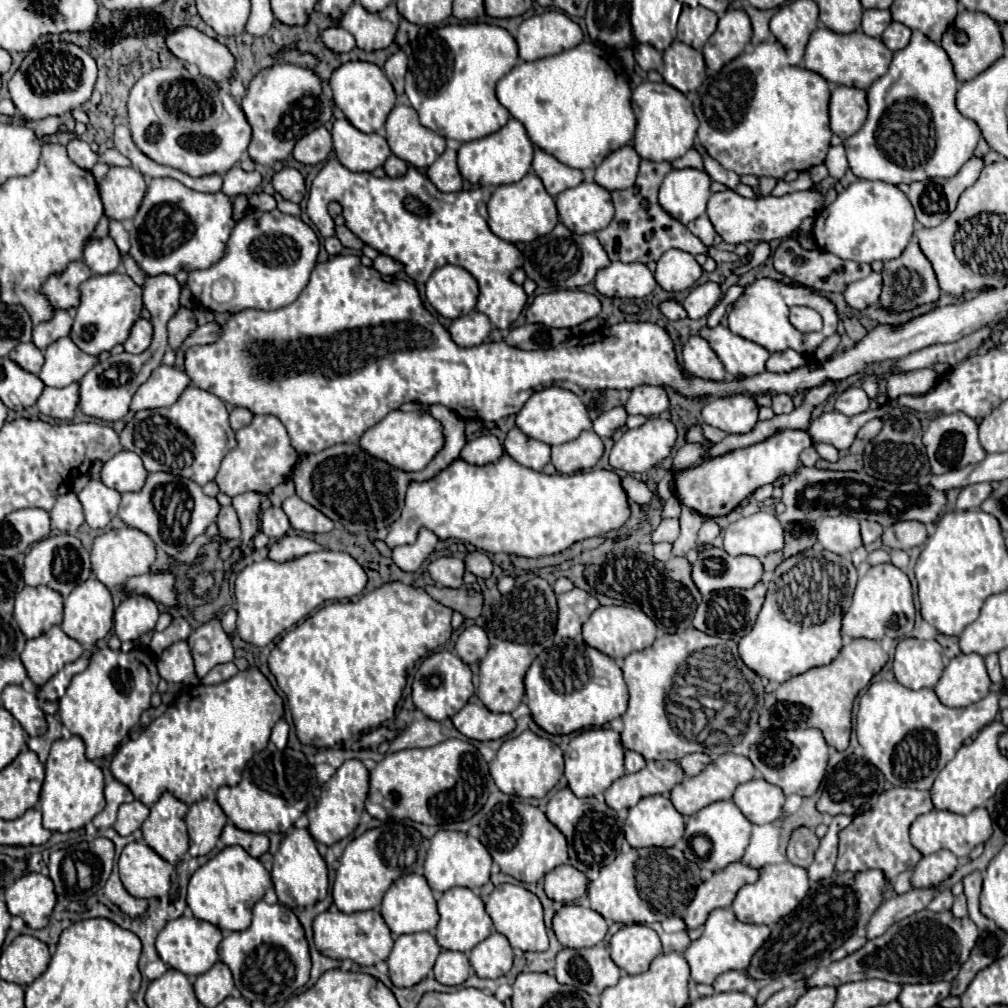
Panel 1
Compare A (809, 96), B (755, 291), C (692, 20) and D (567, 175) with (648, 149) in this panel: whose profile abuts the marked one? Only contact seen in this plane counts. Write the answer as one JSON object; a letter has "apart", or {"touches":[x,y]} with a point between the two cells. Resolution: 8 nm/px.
{"A":{"touches":[696,118]},"B":"apart","C":"apart","D":"apart"}

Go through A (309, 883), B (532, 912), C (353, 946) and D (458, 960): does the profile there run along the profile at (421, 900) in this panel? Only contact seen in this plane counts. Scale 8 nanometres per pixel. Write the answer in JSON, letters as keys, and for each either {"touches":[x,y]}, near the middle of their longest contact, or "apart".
{"A":"apart","B":"apart","C":{"touches":[386,924]},"D":"apart"}

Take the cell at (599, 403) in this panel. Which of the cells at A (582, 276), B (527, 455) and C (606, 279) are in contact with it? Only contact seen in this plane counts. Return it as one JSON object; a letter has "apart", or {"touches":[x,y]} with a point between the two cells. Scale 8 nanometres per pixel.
{"A":"apart","B":"apart","C":"apart"}

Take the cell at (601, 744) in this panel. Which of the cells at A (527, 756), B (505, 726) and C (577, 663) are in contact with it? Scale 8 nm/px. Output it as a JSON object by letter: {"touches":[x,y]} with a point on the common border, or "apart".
{"A":{"touches":[564,767]},"B":"apart","C":{"touches":[593,726]}}

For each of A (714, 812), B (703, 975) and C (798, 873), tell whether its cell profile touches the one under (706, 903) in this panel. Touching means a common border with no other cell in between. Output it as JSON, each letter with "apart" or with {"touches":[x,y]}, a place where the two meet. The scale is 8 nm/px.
{"A":{"touches":[725,867]},"B":{"touches":[713,910]},"C":{"touches":[743,886]}}

